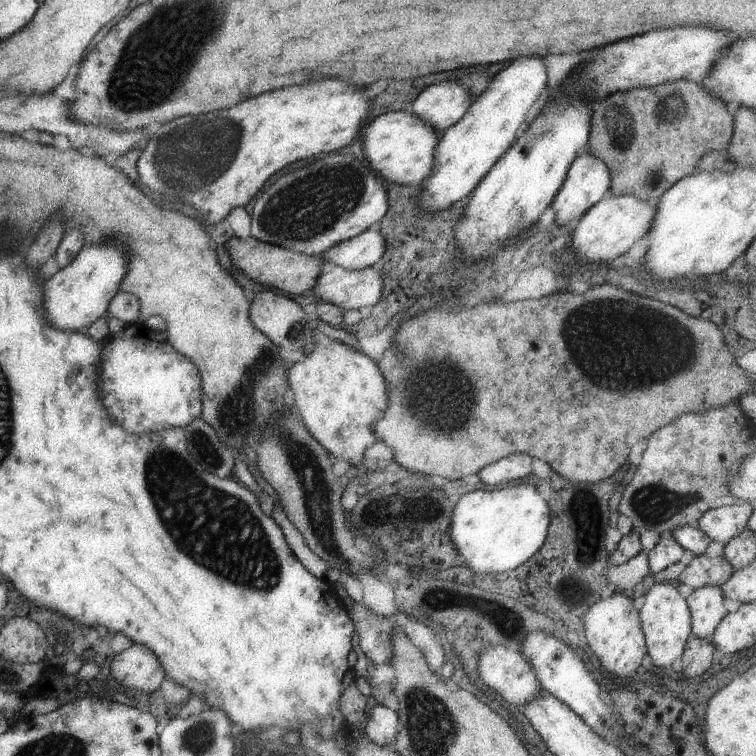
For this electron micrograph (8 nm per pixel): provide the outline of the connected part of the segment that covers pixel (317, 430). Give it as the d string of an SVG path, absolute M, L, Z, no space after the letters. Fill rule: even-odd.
M317 341L312 342L305 349L305 358L301 362L291 362L285 372L285 380L288 387L288 400L299 411L303 425L313 439L317 440L334 457L334 460L343 458L352 466L367 467L368 464L363 460L362 453L365 448L378 440L370 430L370 425L380 420L379 416L383 417L383 408L387 402L386 385L378 370L378 364L375 364L369 356L357 352L340 341L333 341L331 346L324 346Z

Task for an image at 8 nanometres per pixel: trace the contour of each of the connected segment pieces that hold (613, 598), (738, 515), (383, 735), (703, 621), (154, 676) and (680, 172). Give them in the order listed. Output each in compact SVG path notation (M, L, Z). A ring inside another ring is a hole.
M608 592L591 604L583 614L583 632L592 653L602 668L619 678L630 677L646 656L646 647L639 614L629 593Z
M747 501L733 506L722 506L707 510L700 517L695 526L712 541L725 544L733 536L739 534L745 526L749 515L753 512Z
M376 704L365 715L365 723L361 731L367 740L374 742L377 746L390 746L393 742L398 725L396 711L384 705Z
M702 586L692 590L686 598L690 612L690 635L710 639L717 623L727 610L723 607L724 594L720 586Z
M133 643L129 648L114 654L109 670L117 684L145 694L157 690L165 676L157 656L149 648Z
M674 80L651 88L632 88L627 92L613 92L601 100L591 102L591 122L587 138L587 152L605 162L611 175L609 192L613 196L635 196L637 200L656 202L657 198L671 188L680 178L695 172L696 162L706 152L725 151L731 135L733 117L727 112L727 107L715 96L707 96L701 84ZM669 96L679 96L685 100L685 112L675 120L665 120L659 110L663 110L663 102Z

